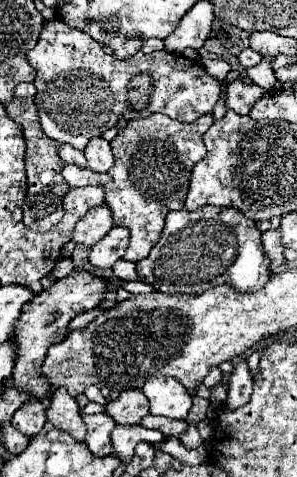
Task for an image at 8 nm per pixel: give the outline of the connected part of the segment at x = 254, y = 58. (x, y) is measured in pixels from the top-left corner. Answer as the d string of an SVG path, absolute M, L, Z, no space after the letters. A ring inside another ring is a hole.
M246 48L246 50L242 50L242 52L240 52L238 60L240 60L240 64L242 64L244 68L250 68L250 66L256 66L256 64L260 64L260 62L262 62L262 56L260 56L256 50L252 50L252 48Z

